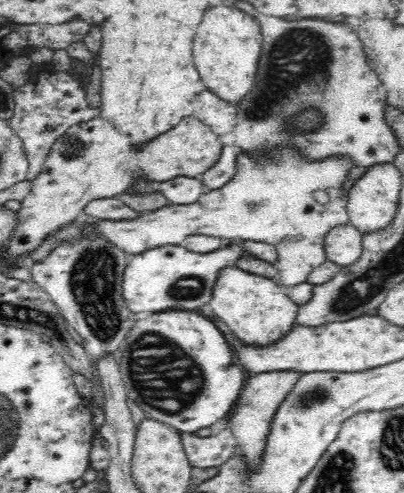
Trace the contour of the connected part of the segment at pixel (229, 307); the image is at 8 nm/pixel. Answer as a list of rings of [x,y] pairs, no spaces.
[[[235,266],[223,268],[218,273],[207,303],[220,326],[232,332],[240,345],[248,347],[266,346],[283,337],[296,323],[299,307],[278,282]]]

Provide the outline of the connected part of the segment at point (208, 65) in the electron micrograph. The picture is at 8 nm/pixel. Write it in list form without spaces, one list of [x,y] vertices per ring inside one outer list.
[[[218,6],[204,14],[204,30],[192,37],[191,62],[206,89],[226,102],[238,102],[254,86],[262,54],[260,24],[246,12],[232,6]]]

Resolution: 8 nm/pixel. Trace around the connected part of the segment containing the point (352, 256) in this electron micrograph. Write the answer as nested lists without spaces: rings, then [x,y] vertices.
[[[350,224],[332,228],[323,240],[326,258],[340,267],[352,264],[362,254],[362,235],[362,232]]]

